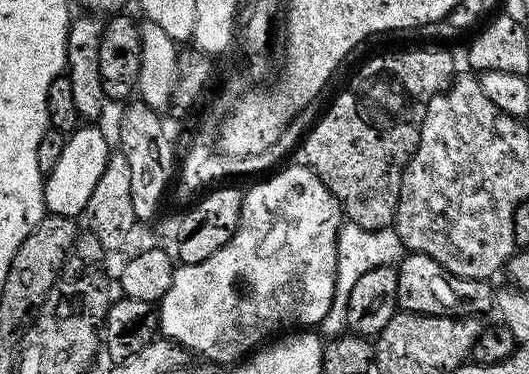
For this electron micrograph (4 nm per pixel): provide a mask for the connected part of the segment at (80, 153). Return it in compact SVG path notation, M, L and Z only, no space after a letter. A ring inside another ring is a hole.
M96 124L81 125L65 141L62 156L58 156L58 164L54 164L44 180L44 205L49 215L61 214L64 218L83 215L90 200L90 192L94 192L94 184L98 184L98 176L102 176L102 168L106 168L110 153L100 128Z

